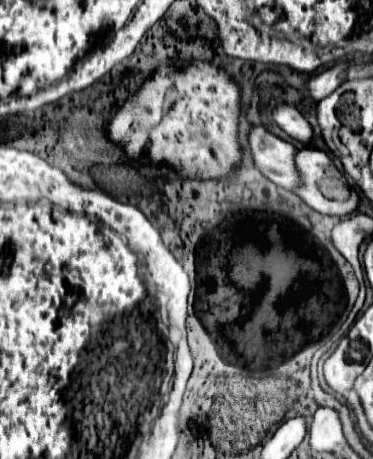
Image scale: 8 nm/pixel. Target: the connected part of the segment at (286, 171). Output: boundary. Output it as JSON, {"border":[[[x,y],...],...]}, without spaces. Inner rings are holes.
{"border":[[[252,126],[248,132],[248,144],[256,168],[268,180],[286,190],[296,186],[298,182],[298,172],[294,168],[296,148],[290,142],[274,136],[264,126]]]}

